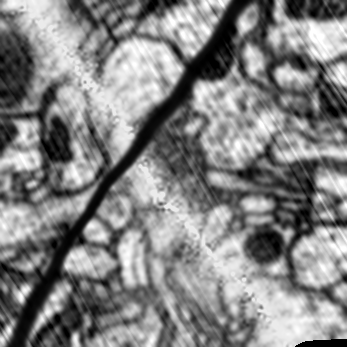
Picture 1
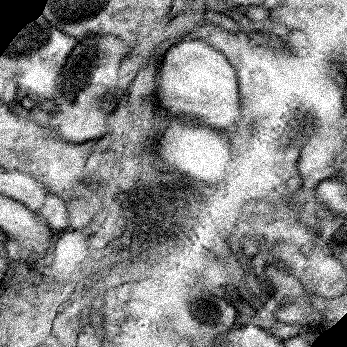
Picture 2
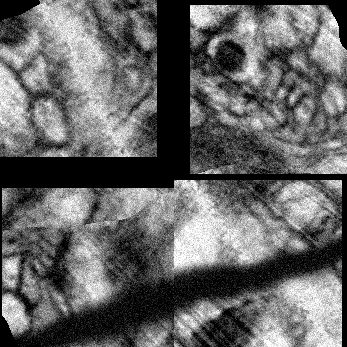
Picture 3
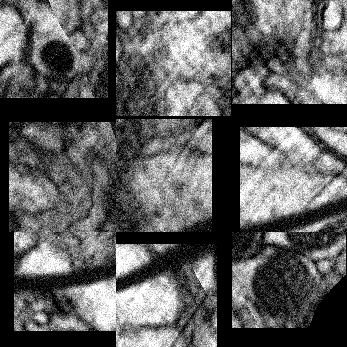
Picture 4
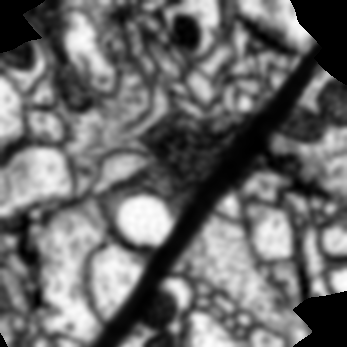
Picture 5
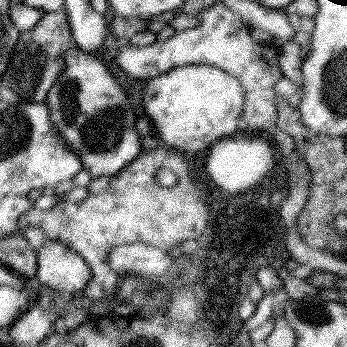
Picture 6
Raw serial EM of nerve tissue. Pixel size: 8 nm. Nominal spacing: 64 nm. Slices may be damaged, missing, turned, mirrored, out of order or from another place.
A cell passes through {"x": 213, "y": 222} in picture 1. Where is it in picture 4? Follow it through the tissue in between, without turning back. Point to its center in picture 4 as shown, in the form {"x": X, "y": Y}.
{"x": 92, "y": 139}

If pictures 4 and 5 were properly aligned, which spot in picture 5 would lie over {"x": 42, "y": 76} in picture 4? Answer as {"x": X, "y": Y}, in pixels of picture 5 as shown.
{"x": 167, "y": 31}

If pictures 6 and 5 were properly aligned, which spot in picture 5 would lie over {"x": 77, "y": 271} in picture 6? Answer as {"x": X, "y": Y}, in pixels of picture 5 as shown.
{"x": 263, "y": 227}

